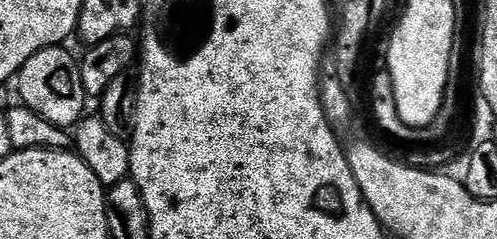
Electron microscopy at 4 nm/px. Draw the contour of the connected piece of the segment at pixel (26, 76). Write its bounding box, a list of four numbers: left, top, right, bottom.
[16,46,88,129]

